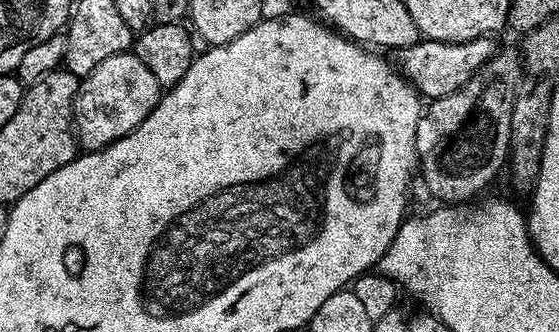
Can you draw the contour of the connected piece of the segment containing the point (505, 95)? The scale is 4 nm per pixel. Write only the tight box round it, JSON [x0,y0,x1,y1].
[416,49,522,203]

